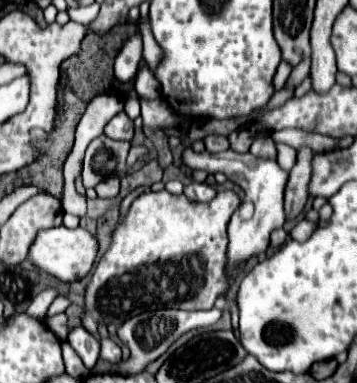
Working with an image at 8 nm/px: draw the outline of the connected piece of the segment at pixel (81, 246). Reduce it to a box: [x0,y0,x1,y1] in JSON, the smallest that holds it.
[28,225,98,283]

